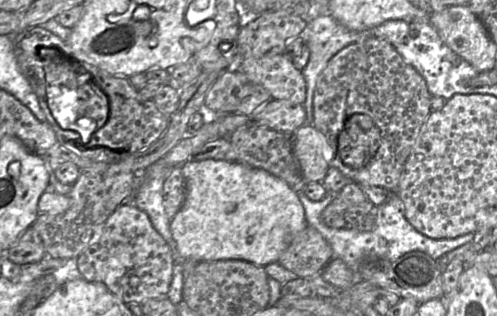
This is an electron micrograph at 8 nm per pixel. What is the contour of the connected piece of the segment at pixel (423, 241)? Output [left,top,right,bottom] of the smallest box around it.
[297,167,473,284]

